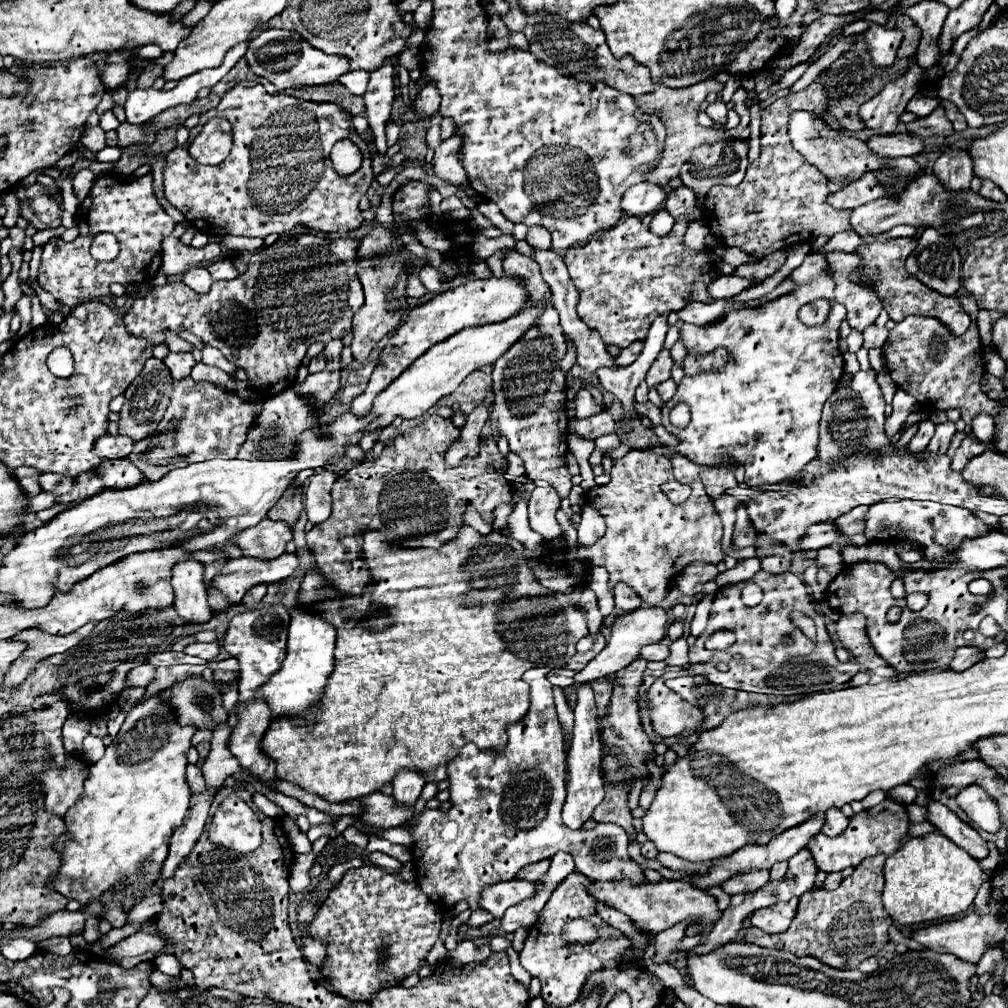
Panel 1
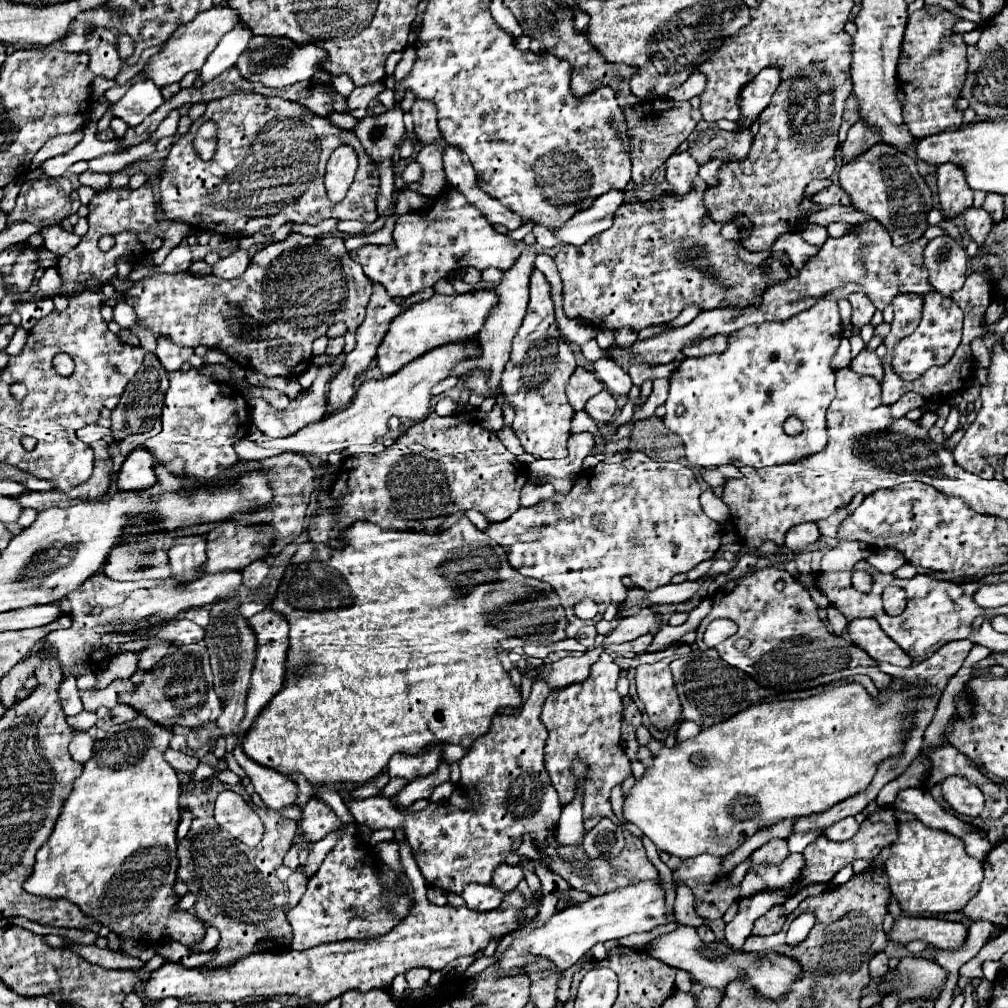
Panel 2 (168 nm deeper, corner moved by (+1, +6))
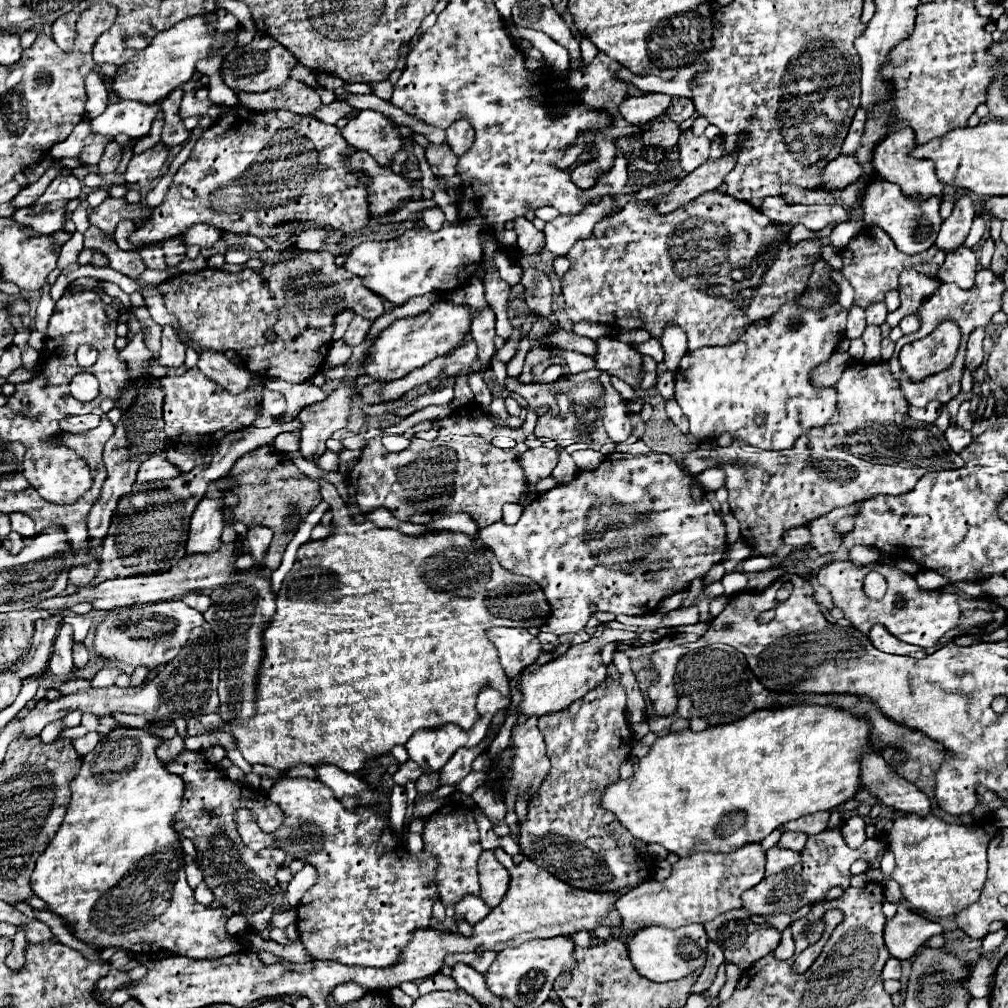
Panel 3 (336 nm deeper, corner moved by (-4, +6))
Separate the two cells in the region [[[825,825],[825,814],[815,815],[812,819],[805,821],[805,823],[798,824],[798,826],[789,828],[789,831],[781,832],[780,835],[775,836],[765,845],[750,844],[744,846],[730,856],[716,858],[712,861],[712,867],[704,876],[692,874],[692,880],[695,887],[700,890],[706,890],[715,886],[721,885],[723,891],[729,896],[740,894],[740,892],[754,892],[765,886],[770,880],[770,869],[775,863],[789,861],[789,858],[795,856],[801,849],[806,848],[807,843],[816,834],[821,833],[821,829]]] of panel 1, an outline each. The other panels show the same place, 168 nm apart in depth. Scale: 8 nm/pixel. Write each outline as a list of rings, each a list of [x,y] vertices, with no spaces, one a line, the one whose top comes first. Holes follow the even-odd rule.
[[[825,814],[815,815],[812,819],[805,821],[805,823],[798,824],[798,826],[789,828],[789,831],[781,832],[780,835],[775,836],[772,840],[765,845],[750,844],[744,846],[736,852],[733,852],[730,856],[716,858],[712,861],[712,867],[704,876],[692,874],[692,880],[695,883],[695,887],[700,890],[706,890],[715,886],[719,886],[725,882],[729,877],[741,873],[747,872],[749,869],[771,869],[775,863],[789,861],[789,858],[795,856],[801,849],[806,848],[807,843],[816,834],[821,833],[821,829],[825,825]]]
[[[749,869],[747,872],[737,873],[729,877],[721,888],[729,896],[740,892],[754,892],[765,886],[770,880],[770,869]]]

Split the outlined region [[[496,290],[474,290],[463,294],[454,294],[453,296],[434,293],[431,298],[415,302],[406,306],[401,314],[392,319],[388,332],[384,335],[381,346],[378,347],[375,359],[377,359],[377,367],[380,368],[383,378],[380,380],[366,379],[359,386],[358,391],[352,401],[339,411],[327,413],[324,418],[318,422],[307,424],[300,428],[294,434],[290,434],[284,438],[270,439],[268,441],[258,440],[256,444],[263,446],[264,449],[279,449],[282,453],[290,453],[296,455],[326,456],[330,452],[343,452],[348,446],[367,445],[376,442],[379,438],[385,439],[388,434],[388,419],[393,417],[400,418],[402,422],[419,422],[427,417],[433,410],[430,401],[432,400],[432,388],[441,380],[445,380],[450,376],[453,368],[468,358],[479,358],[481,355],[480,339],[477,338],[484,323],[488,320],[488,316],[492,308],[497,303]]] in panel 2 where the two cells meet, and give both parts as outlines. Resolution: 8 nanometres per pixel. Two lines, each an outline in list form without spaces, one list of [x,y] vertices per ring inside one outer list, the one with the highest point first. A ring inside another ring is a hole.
[[[474,290],[463,294],[454,294],[453,296],[434,293],[431,298],[415,302],[412,305],[406,306],[401,314],[392,319],[388,332],[384,335],[381,346],[378,347],[375,359],[377,359],[377,367],[380,368],[384,377],[390,376],[400,368],[406,366],[408,362],[412,362],[415,358],[427,354],[429,350],[436,349],[438,346],[443,346],[446,343],[461,342],[466,338],[478,335],[482,330],[484,323],[488,320],[488,316],[492,308],[497,303],[496,290]]]
[[[477,335],[466,338],[461,342],[446,343],[436,349],[429,350],[427,354],[408,362],[398,372],[376,379],[366,379],[359,386],[352,401],[339,411],[327,413],[318,422],[307,424],[294,434],[284,438],[270,439],[268,441],[258,440],[256,444],[264,449],[279,449],[282,453],[296,455],[326,456],[330,452],[343,452],[348,446],[367,445],[376,442],[379,438],[385,439],[388,434],[388,419],[400,418],[402,422],[419,422],[427,417],[433,410],[430,401],[432,400],[432,388],[441,380],[450,376],[453,368],[468,358],[479,358],[481,355],[480,339]]]

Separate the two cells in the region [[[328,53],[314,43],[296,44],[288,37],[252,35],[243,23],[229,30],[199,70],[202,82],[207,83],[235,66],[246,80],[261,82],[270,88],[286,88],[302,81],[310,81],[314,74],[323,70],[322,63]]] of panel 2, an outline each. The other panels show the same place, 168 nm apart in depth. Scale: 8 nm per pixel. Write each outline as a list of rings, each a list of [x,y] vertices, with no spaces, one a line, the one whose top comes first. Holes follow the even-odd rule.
[[[243,23],[229,30],[220,42],[217,43],[216,48],[210,54],[206,63],[202,65],[199,70],[202,82],[207,83],[218,78],[220,74],[235,66],[238,57],[248,49],[248,43],[251,42],[252,32]]]
[[[252,35],[248,49],[238,57],[235,67],[246,80],[261,82],[264,86],[280,89],[312,80],[314,74],[323,70],[322,63],[327,56],[328,53],[314,43],[300,45],[288,37]]]

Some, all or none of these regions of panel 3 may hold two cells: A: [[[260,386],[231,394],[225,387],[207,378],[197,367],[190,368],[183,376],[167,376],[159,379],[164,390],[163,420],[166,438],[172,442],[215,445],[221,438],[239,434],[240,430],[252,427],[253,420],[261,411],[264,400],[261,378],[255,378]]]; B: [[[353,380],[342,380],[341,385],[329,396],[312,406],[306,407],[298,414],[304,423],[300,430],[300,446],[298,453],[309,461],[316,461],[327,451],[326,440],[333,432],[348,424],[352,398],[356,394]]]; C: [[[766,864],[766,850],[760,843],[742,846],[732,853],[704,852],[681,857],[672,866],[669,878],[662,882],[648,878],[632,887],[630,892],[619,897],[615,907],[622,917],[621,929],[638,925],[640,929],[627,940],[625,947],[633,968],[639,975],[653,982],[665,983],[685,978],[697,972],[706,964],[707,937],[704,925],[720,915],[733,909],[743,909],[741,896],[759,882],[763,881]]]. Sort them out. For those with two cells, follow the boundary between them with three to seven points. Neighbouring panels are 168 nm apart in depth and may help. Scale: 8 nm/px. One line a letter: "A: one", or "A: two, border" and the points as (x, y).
A: one
B: one
C: two, border (703, 925), (693, 922), (674, 929), (666, 928), (659, 924), (640, 927)

